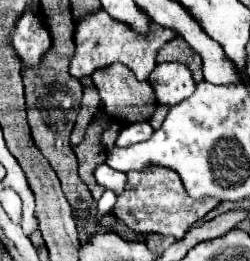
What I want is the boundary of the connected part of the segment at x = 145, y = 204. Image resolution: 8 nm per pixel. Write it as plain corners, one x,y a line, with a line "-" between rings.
152,164
140,172
128,172
126,178
126,188
122,194
118,194
118,200
110,214
122,220
130,230
138,234
162,234
180,240
192,228
194,222
202,220
212,208
220,204
218,198
190,198
188,192
184,192
184,186
180,184
180,176
176,176
176,172
164,166

